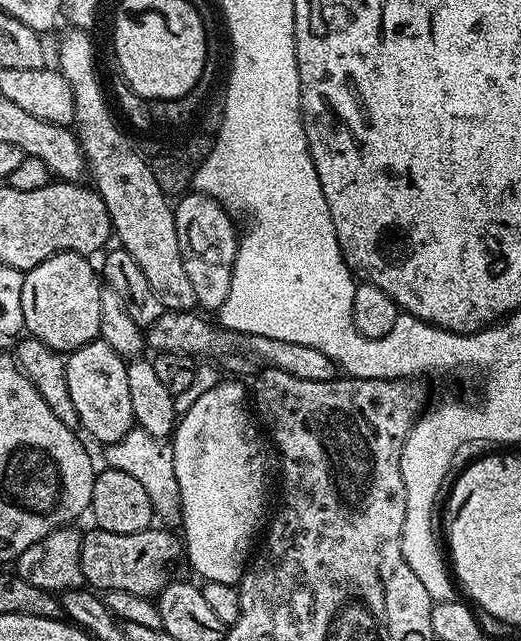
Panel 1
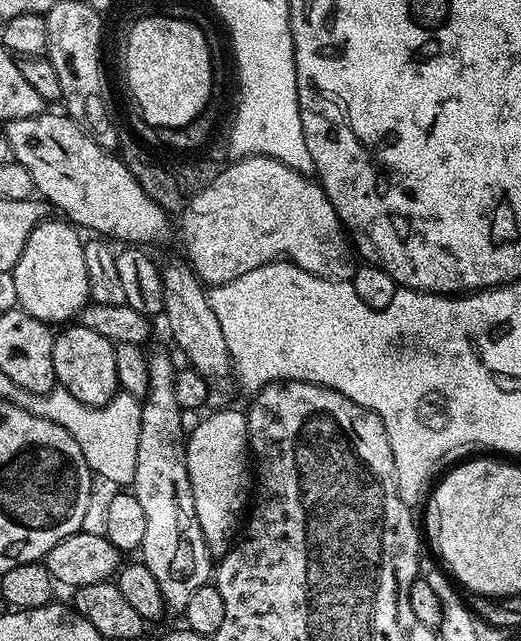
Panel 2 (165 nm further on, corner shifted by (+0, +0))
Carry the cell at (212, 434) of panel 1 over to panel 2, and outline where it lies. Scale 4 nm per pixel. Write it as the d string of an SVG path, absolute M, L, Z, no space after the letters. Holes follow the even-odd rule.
M224 408L221 412L212 412L205 420L200 420L196 424L196 429L189 431L186 436L185 458L186 466L189 470L190 490L193 492L194 510L197 511L198 526L202 526L202 534L206 538L206 546L213 557L219 558L228 553L228 549L232 547L237 539L238 533L242 528L242 516L240 520L240 511L245 511L246 505L250 500L250 449L248 446L248 417L243 411L240 412L236 408Z

